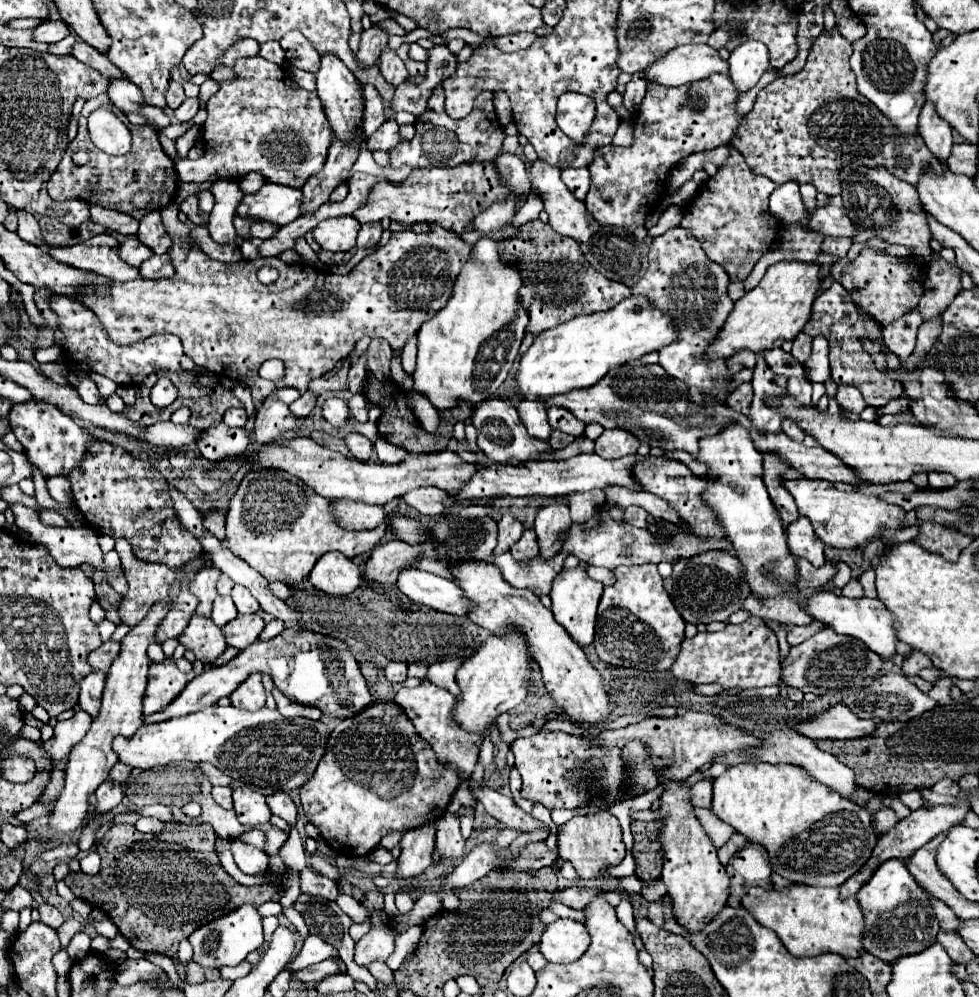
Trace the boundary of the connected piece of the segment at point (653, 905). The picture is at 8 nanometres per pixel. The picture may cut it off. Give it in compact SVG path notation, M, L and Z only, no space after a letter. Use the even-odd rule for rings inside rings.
M662 896L660 900L650 902L648 912L646 912L646 916L648 916L648 918L652 918L652 924L656 924L658 928L664 928L664 924L666 924L666 918L664 918L664 908L662 908L664 904L672 904L672 900L670 900L668 896Z

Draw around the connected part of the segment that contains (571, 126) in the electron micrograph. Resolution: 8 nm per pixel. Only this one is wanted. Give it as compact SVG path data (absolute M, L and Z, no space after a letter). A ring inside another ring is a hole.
M568 92L558 98L556 122L560 130L576 144L584 144L586 130L590 130L594 116L596 116L596 106L588 96Z

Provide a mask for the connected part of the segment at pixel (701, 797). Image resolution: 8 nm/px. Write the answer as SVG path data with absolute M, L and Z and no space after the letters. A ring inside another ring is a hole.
M704 778L694 784L690 789L690 801L692 805L700 808L711 808L712 806L712 780Z

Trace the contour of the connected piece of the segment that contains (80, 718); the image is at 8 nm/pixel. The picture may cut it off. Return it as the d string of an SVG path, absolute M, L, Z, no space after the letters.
M78 708L70 720L58 722L54 726L54 736L48 742L44 742L46 750L52 754L52 770L56 768L56 764L66 766L72 746L84 738L90 722L92 722L92 716Z

